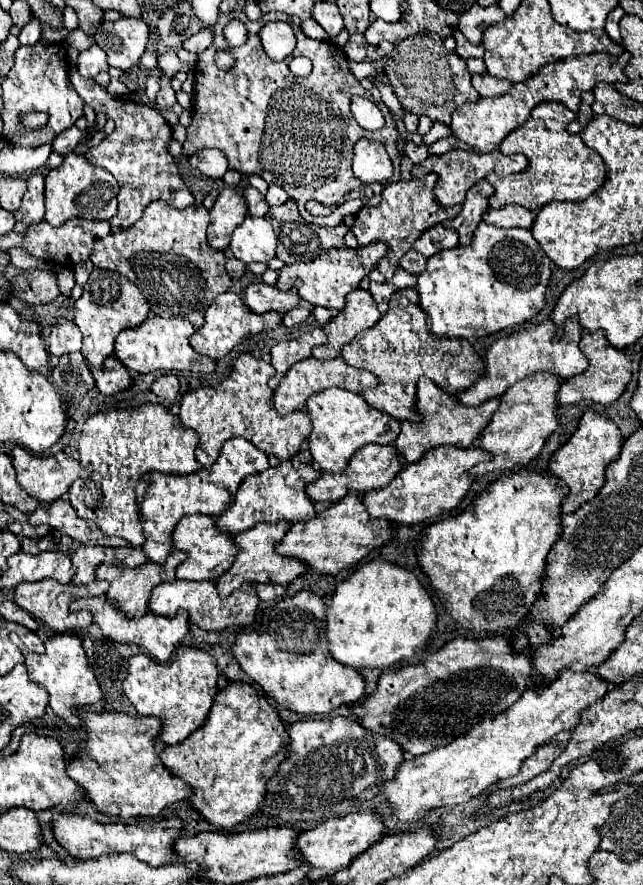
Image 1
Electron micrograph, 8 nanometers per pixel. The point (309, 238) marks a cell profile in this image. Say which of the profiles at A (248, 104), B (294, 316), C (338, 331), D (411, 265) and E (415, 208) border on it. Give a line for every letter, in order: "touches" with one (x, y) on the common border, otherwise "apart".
A: touches (295, 201)
B: apart
C: apart
D: apart
E: touches (353, 222)

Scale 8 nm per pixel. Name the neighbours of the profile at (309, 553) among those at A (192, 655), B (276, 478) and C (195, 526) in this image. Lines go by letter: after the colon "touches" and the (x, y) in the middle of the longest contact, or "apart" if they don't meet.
A: apart
B: touches (303, 521)
C: apart

